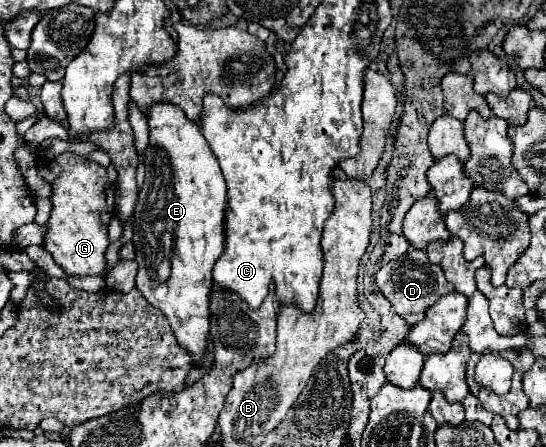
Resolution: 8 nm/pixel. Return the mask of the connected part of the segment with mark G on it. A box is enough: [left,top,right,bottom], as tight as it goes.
[39,154,115,276]

